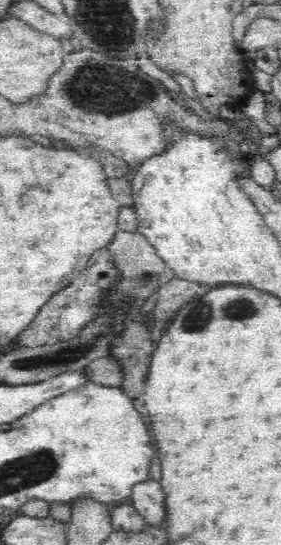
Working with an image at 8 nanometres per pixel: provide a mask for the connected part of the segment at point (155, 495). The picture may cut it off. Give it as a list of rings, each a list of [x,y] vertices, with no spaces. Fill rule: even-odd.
[[[146,479],[132,486],[129,502],[144,516],[145,522],[158,525],[164,519],[164,493],[160,483]]]

